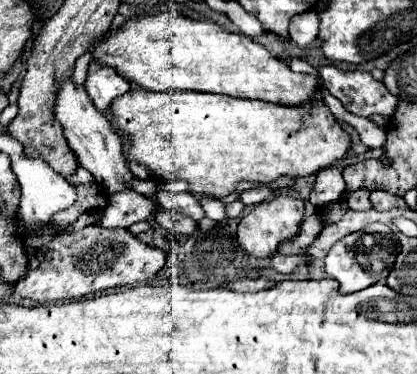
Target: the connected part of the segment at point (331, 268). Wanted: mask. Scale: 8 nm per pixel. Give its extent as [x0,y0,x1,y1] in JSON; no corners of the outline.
[326,231,378,293]

